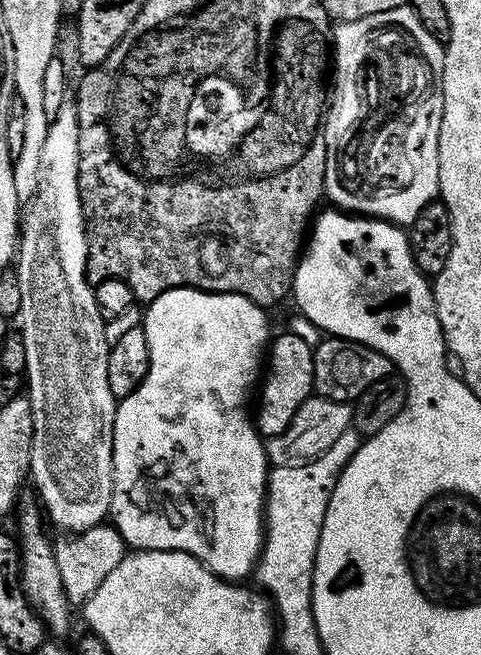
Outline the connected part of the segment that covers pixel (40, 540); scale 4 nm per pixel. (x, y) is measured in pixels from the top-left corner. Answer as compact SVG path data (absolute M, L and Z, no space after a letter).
M24 512L20 516L20 581L24 587L24 596L40 616L40 621L44 623L45 629L53 637L64 638L68 627L72 624L74 608L68 603L68 596L64 593L62 574L58 570L53 541L51 539L48 541L48 536L44 533L45 521L42 519L41 513L37 512Z

